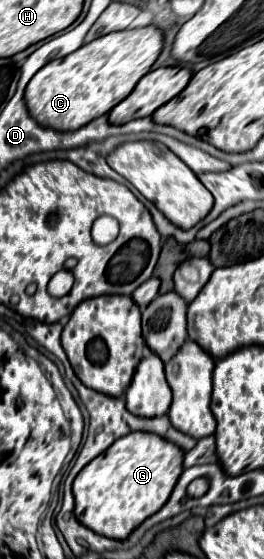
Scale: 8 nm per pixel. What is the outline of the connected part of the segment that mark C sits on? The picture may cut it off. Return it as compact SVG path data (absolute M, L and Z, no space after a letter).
M155 26L123 30L105 34L61 60L51 60L43 66L25 88L25 104L35 122L59 130L71 132L91 120L107 114L123 98L131 94L139 78L143 78L163 48L163 32Z

